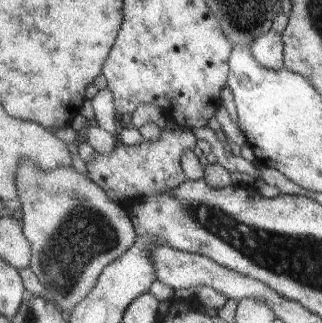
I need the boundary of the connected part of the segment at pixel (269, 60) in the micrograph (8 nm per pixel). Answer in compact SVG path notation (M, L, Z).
M274 30L255 37L250 45L252 57L266 69L280 69L283 67L283 43L281 34Z

